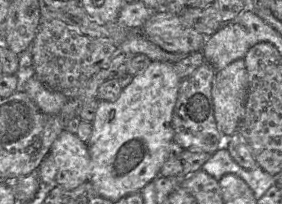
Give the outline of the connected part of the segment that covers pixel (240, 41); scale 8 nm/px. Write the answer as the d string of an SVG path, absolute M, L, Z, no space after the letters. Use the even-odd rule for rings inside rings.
M228 22L208 37L202 48L203 57L214 70L221 70L237 59L243 59L250 48L248 44L248 32L238 22Z

